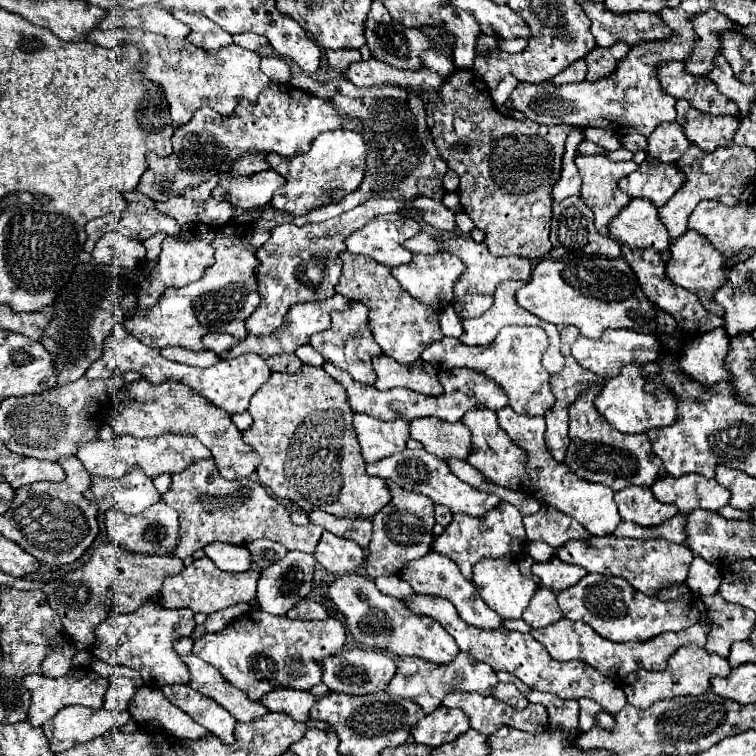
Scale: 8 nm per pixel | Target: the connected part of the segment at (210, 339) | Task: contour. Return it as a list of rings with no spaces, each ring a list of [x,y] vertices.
[[[214,333],[214,335],[206,335],[202,341],[204,341],[204,345],[206,345],[210,351],[214,351],[216,355],[220,355],[220,353],[224,353],[226,349],[230,349],[232,345],[236,345],[236,339],[234,339],[234,337],[218,335],[218,333]]]

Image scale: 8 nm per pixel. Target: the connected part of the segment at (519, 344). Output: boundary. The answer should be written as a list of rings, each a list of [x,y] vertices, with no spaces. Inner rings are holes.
[[[510,325],[498,331],[494,343],[488,343],[486,347],[470,347],[464,345],[460,339],[454,337],[442,337],[440,341],[434,341],[424,353],[422,359],[432,363],[438,371],[454,369],[454,367],[472,367],[476,371],[482,371],[490,379],[494,379],[498,385],[504,387],[510,399],[510,407],[516,413],[536,417],[544,415],[554,405],[554,395],[550,391],[550,375],[542,365],[542,351],[548,345],[548,337],[542,327],[518,327]]]

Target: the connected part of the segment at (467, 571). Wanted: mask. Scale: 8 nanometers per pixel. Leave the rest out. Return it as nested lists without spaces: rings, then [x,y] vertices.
[[[500,503],[496,509],[488,511],[484,517],[470,517],[470,515],[454,515],[452,523],[444,529],[440,537],[434,541],[434,551],[448,555],[462,571],[462,575],[472,581],[472,567],[482,557],[504,557],[504,555],[522,555],[526,553],[528,539],[524,535],[522,515],[510,503]]]

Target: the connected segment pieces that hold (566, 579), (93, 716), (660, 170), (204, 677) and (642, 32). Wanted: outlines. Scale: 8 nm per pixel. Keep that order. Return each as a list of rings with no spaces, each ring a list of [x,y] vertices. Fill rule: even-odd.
[[[556,555],[546,563],[534,563],[532,573],[540,579],[540,585],[552,589],[554,593],[576,585],[586,575],[586,571],[582,571],[582,567],[562,563]]]
[[[70,705],[58,711],[50,721],[44,723],[44,735],[54,753],[68,751],[78,743],[86,743],[94,737],[104,735],[114,727],[124,727],[130,721],[128,711],[114,713],[106,709],[90,709],[82,705]]]
[[[646,157],[638,171],[620,179],[618,187],[630,197],[644,197],[650,199],[656,207],[662,207],[684,183],[686,175],[678,171],[676,165],[662,163],[654,157]]]
[[[182,637],[174,641],[174,649],[182,657],[182,661],[190,669],[190,687],[200,691],[202,695],[208,695],[218,705],[222,705],[236,721],[254,721],[262,715],[266,715],[266,707],[262,707],[260,701],[248,699],[248,695],[240,689],[236,689],[232,683],[228,683],[220,671],[206,661],[198,659],[192,653],[192,639]]]
[[[582,3],[584,13],[592,21],[592,35],[598,45],[610,47],[618,41],[628,45],[638,45],[642,41],[664,41],[674,35],[670,27],[660,19],[660,15],[650,15],[644,11],[614,15],[606,11],[602,3]]]

